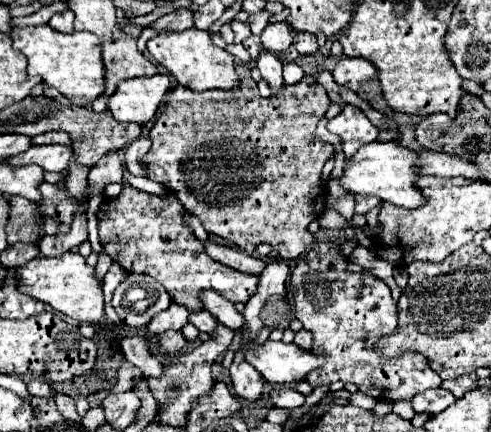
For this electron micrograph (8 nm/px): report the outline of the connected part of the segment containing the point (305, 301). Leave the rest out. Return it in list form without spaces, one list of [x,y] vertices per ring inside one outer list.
[[[322,243],[316,251],[310,249],[302,259],[298,259],[296,267],[290,273],[290,289],[294,293],[294,309],[296,309],[296,317],[302,321],[304,329],[308,329],[314,335],[314,345],[312,351],[314,353],[326,353],[328,361],[318,367],[312,369],[312,373],[308,373],[306,381],[316,387],[316,385],[330,385],[334,381],[344,381],[344,383],[356,383],[358,389],[366,395],[372,395],[376,399],[412,399],[416,393],[422,393],[426,389],[436,389],[440,387],[442,379],[438,377],[438,373],[434,373],[426,361],[426,357],[420,357],[418,353],[400,353],[400,357],[396,357],[396,361],[388,361],[386,357],[380,357],[380,353],[376,353],[376,341],[380,341],[380,337],[392,335],[396,331],[398,325],[398,309],[396,303],[390,297],[390,289],[388,285],[384,285],[384,281],[372,277],[372,275],[360,275],[360,273],[352,273],[346,269],[348,265],[348,257],[342,255],[340,251],[340,243]]]

